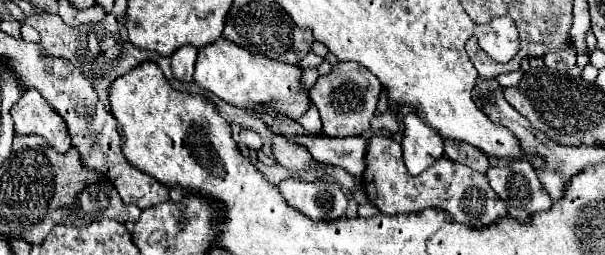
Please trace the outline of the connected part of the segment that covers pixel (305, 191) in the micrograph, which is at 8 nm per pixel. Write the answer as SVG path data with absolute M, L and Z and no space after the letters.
M286 179L278 187L286 203L296 211L306 213L312 221L338 221L346 213L348 199L340 189L340 183L304 183Z

